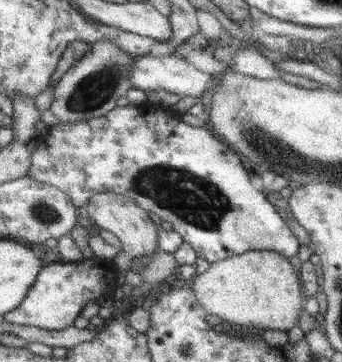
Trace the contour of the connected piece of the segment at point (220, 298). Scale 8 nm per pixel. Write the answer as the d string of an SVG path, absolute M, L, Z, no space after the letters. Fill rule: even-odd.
M253 250L213 262L205 272L194 275L192 290L203 309L228 323L288 333L299 326L305 303L302 286L287 257L275 251Z

